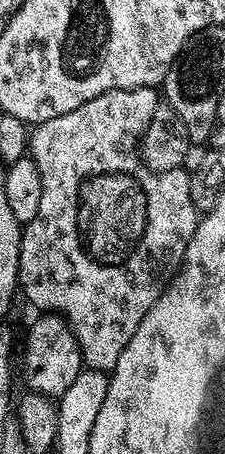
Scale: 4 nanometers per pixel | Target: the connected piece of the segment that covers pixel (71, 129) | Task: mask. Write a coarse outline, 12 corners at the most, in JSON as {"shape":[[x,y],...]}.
{"shape":[[157,88],[33,126],[20,293],[109,374],[198,226]]}

